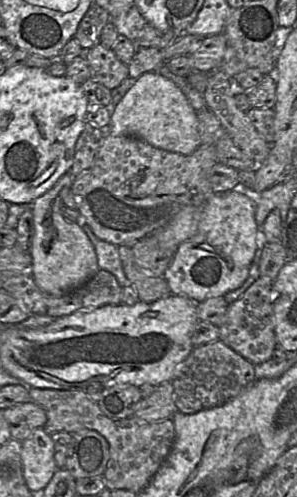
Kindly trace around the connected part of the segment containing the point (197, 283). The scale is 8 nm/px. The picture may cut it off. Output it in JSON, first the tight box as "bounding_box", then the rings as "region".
{"bounding_box":[162,189,257,302],"region":[[[233,189],[210,195],[202,206],[196,234],[179,245],[162,276],[173,295],[202,302],[242,286],[257,250],[256,208],[254,199]]]}

